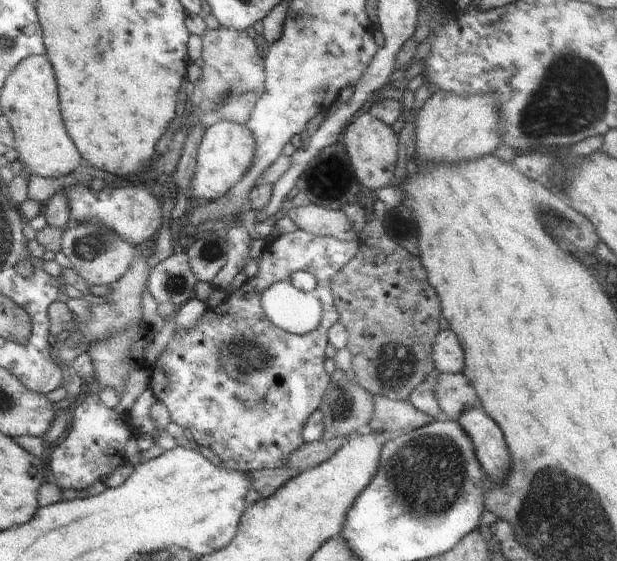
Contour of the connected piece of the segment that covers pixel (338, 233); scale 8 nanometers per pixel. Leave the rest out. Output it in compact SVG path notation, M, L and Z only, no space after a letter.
M315 204L305 207L287 205L283 214L289 216L300 230L316 236L329 236L338 240L350 240L357 236L343 210L328 210Z

